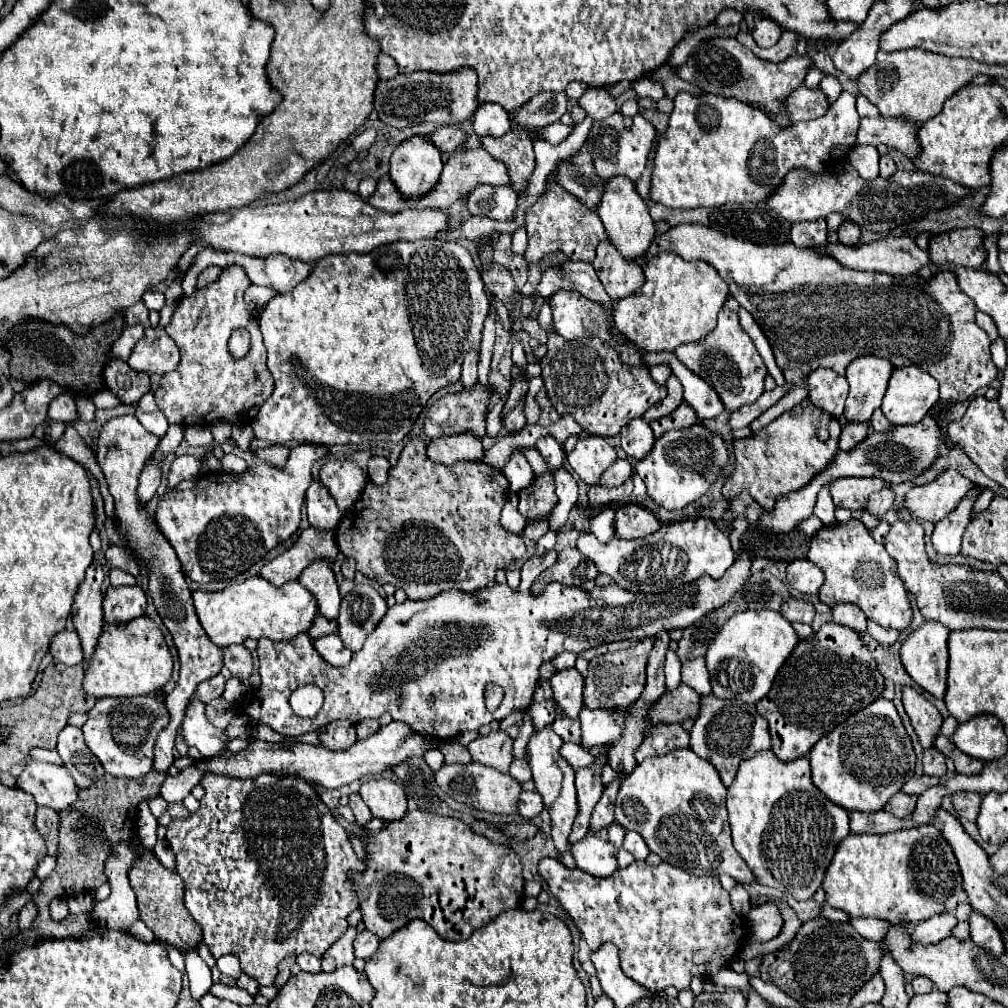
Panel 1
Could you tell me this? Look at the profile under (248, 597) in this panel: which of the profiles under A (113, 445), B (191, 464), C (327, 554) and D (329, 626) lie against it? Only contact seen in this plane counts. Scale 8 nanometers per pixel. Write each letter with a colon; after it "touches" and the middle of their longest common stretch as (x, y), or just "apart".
A: touches (201, 625)
B: apart
C: touches (274, 584)
D: touches (311, 622)

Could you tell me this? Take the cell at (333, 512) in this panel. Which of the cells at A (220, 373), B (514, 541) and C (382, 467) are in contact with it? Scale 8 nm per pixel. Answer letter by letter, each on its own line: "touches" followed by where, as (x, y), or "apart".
A: apart
B: touches (339, 521)
C: apart

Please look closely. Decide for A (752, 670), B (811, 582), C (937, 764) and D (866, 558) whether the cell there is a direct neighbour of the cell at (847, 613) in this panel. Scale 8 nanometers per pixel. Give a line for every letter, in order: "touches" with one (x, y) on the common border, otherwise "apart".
A: apart
B: apart
C: apart
D: touches (854, 604)

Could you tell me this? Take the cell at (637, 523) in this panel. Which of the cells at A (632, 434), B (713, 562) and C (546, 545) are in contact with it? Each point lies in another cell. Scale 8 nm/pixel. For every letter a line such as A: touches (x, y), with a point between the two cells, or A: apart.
A: apart
B: touches (639, 537)
C: apart

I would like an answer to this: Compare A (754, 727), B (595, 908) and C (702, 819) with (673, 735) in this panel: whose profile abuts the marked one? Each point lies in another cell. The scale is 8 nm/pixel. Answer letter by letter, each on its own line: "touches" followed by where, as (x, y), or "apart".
A: touches (689, 740)
B: apart
C: touches (663, 754)

